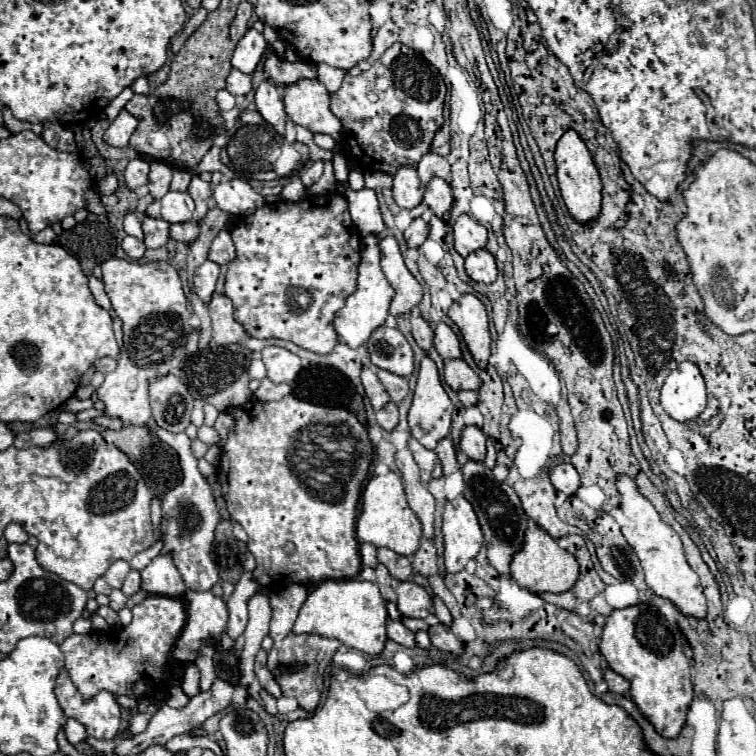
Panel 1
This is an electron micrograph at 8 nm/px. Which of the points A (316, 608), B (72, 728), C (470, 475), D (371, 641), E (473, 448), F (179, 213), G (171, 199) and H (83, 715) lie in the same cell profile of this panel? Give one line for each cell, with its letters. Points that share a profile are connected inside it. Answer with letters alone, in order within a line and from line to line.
A D
B
C
E
F G
H

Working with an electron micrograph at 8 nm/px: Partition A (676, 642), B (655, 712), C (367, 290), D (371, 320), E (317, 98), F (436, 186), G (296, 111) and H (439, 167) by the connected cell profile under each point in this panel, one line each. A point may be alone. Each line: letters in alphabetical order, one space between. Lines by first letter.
A B
C D
E G
F
H

